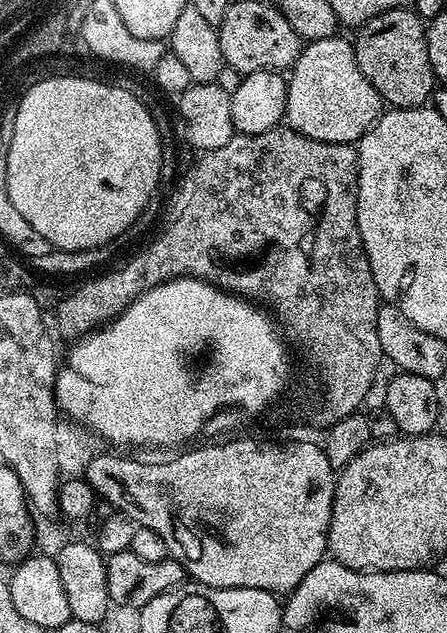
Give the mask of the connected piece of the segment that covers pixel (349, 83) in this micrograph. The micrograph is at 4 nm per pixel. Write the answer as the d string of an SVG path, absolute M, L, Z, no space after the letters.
M342 36L308 42L287 78L286 125L299 134L322 142L358 143L384 113L385 103L365 80L355 59L355 48Z

